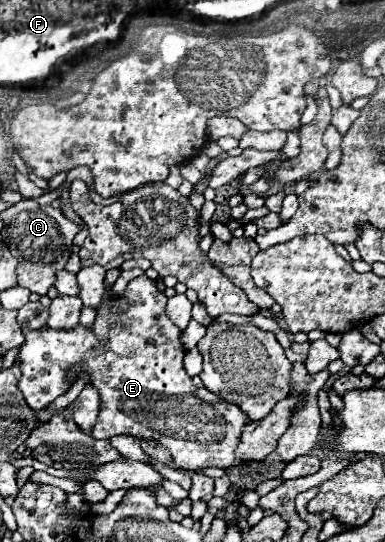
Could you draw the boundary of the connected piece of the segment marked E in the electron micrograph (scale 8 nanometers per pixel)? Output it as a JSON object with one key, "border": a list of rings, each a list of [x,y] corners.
{"border":[[[141,275],[129,281],[121,297],[113,297],[111,285],[105,285],[105,293],[95,309],[97,317],[91,329],[83,325],[77,325],[75,329],[51,329],[51,327],[41,327],[35,331],[23,329],[25,343],[19,347],[21,359],[19,391],[23,393],[27,405],[33,411],[45,409],[59,395],[69,391],[73,381],[67,379],[67,373],[71,367],[79,367],[79,361],[83,361],[81,371],[89,375],[89,383],[99,391],[101,397],[99,415],[95,425],[91,427],[91,437],[111,439],[115,435],[133,435],[137,439],[155,439],[157,443],[165,445],[171,451],[177,467],[185,471],[197,471],[203,467],[227,469],[239,465],[235,449],[239,445],[241,431],[249,419],[245,413],[241,413],[237,405],[225,403],[213,393],[203,395],[205,389],[201,391],[193,385],[191,377],[183,367],[185,347],[179,339],[181,331],[165,315],[165,305],[167,297],[155,287],[155,281],[151,281],[147,275]]]}

